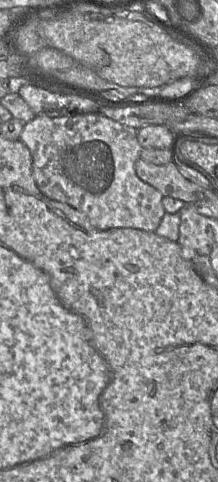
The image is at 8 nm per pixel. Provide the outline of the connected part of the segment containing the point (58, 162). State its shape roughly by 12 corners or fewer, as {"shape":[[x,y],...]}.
{"shape":[[37,115],[20,135],[47,198],[100,231],[154,232],[137,129]]}

